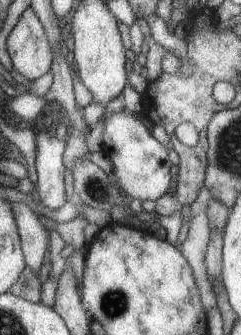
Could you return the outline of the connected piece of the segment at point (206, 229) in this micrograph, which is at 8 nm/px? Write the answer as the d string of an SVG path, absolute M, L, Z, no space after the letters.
M207 209L192 216L190 222L185 241L179 246L185 257L188 257L189 264L193 266L193 272L196 273L197 284L200 285L205 308L211 310L218 306L218 302L212 284L209 282L209 273L205 270L205 256L212 240L212 228Z

